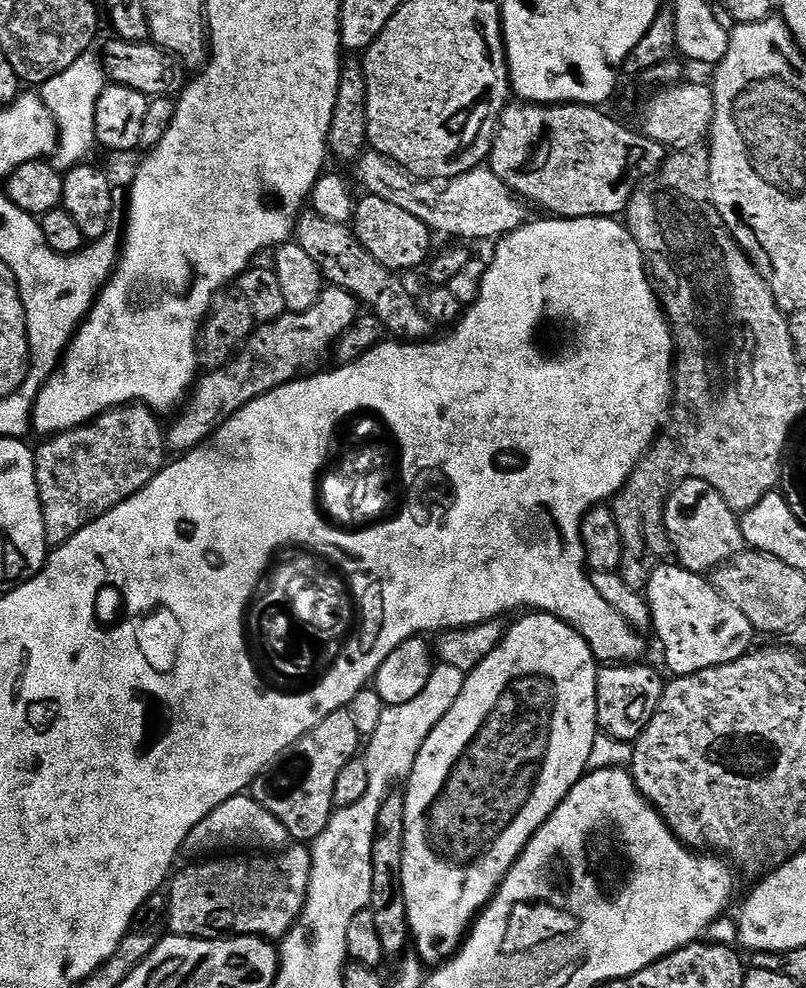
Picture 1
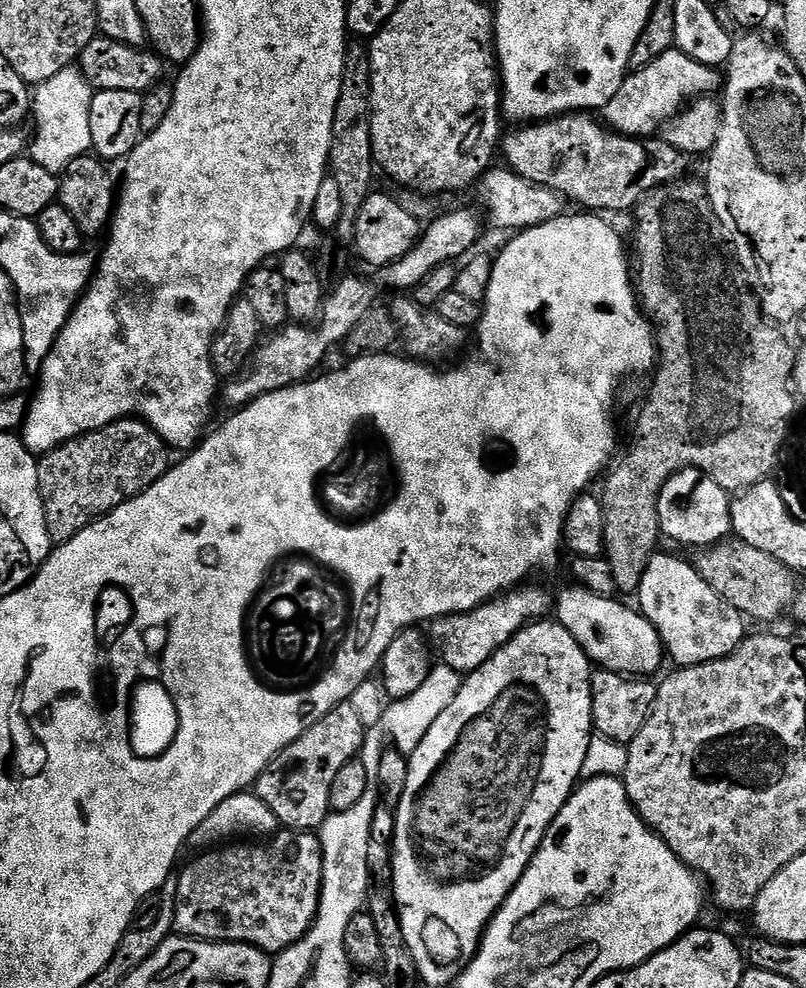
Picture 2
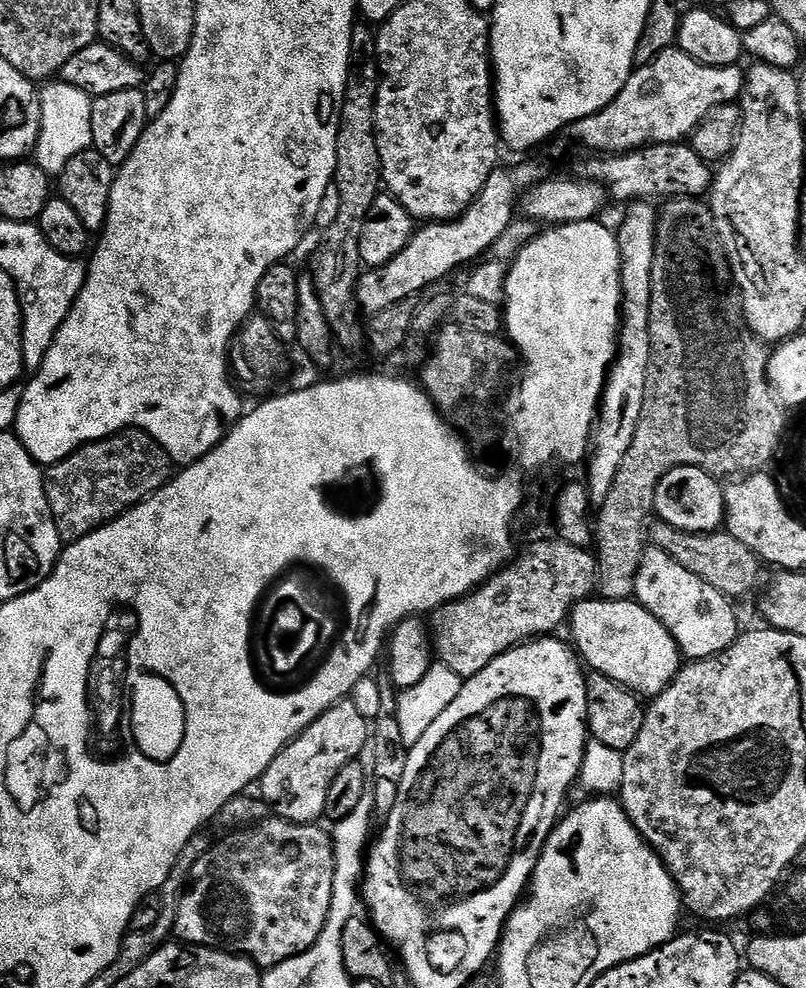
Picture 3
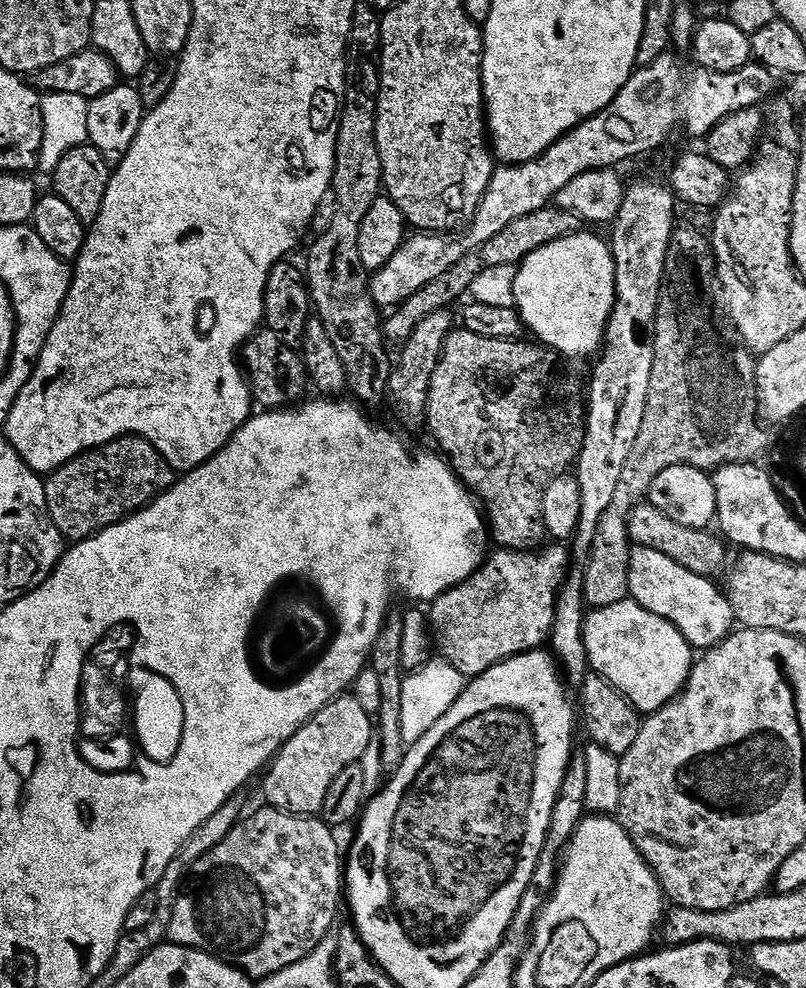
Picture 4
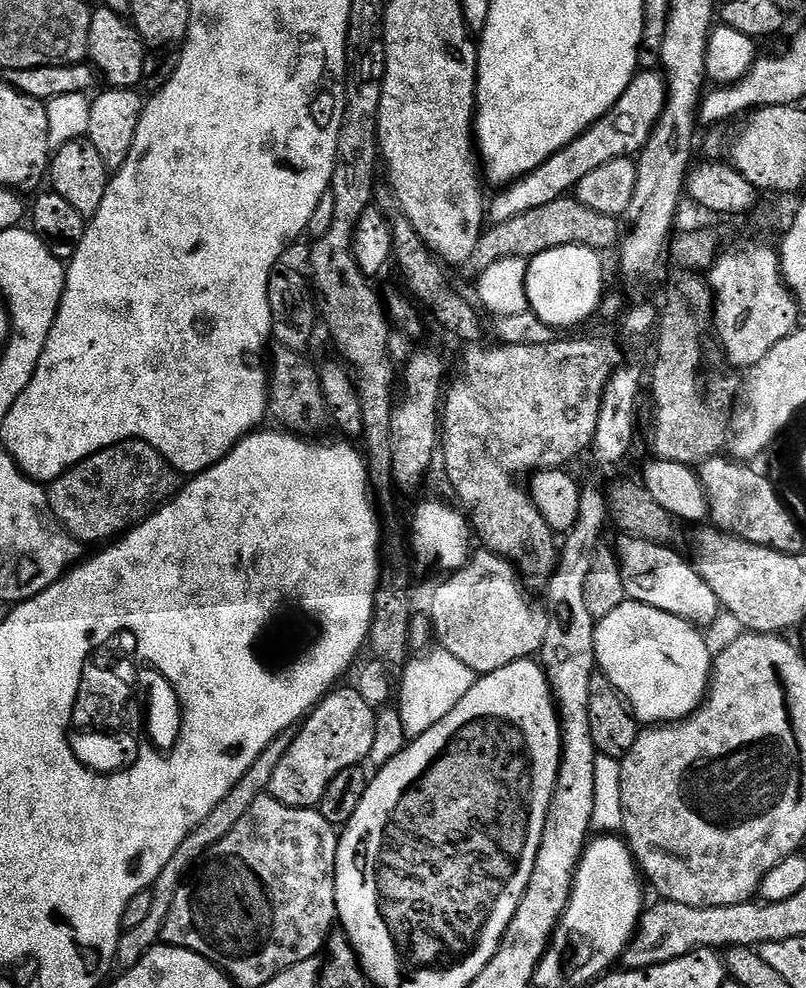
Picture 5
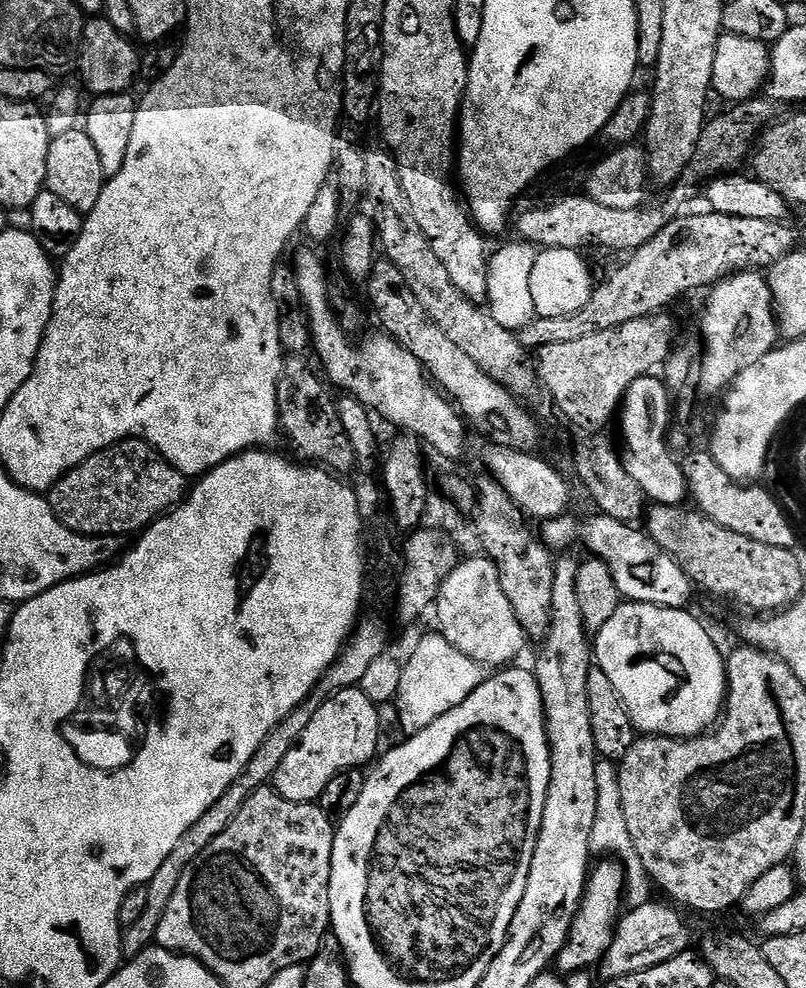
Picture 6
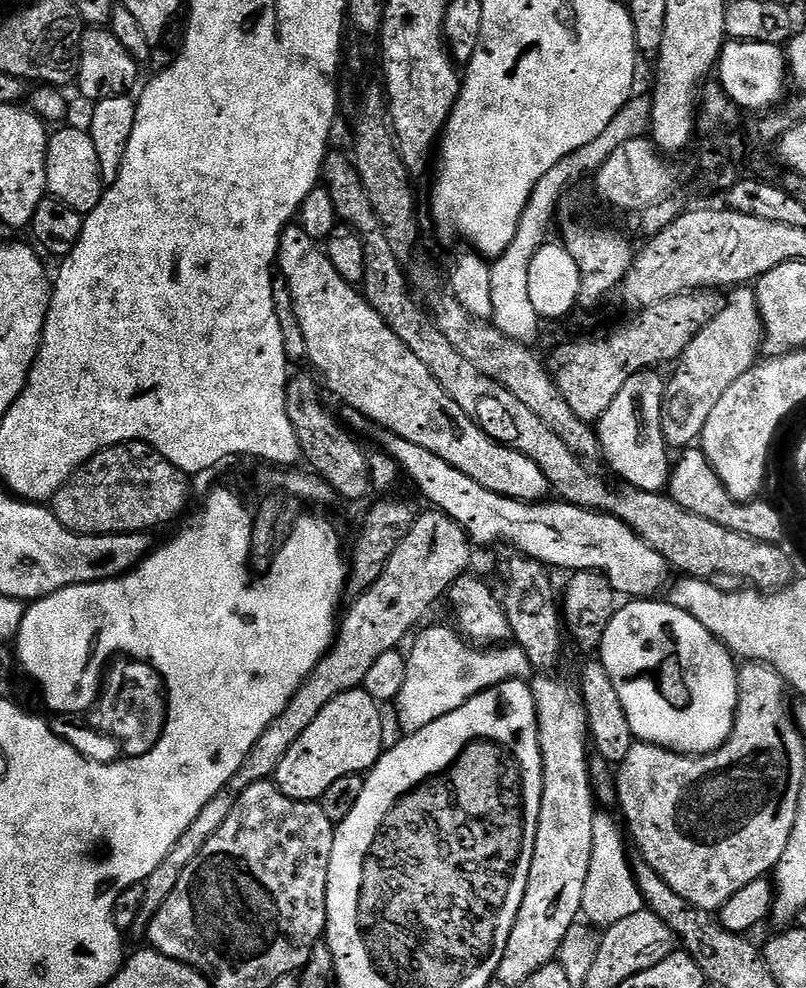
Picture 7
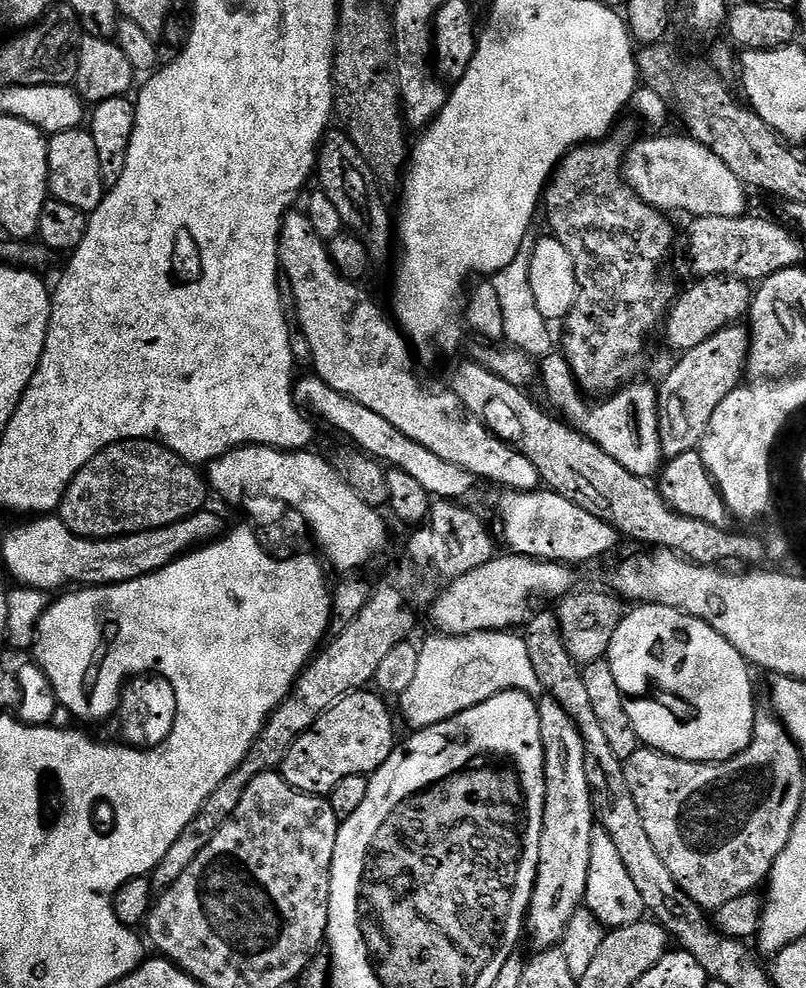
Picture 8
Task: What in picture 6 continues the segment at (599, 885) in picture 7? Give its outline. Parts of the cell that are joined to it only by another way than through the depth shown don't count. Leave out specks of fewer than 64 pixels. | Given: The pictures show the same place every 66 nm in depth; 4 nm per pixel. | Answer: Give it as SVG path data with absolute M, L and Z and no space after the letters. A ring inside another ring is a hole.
M597 759L596 777L598 778L598 810L594 814L594 830L590 833L590 850L593 857L611 858L623 868L627 907L646 906L653 899L654 885L646 866L642 866L642 858L638 858L638 850L634 850L630 829L626 827L626 813L622 810L622 790L617 765L611 760Z

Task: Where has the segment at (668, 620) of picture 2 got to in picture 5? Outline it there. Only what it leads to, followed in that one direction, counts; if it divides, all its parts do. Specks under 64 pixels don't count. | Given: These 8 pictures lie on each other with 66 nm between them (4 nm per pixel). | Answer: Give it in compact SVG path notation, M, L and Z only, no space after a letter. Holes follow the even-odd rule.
M621 535L619 539L620 541L614 544L614 551L620 561L627 599L654 606L666 614L674 614L697 626L712 624L716 615L721 615L722 609L714 590L706 586L704 579L685 557L684 561L675 552L675 547L646 542L642 538L630 538L626 535Z

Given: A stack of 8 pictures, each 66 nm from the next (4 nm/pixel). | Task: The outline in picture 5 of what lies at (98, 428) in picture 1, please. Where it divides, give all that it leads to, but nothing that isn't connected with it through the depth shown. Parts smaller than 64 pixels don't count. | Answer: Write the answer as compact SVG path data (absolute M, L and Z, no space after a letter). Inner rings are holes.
M123 440L101 452L95 452L90 458L76 464L70 471L63 472L51 484L47 485L48 501L52 507L52 513L60 521L61 526L69 532L81 545L99 545L101 542L112 542L124 535L130 528L135 528L143 520L151 516L153 512L167 504L178 491L178 473L146 442L141 440Z

